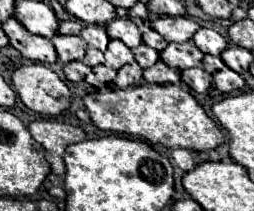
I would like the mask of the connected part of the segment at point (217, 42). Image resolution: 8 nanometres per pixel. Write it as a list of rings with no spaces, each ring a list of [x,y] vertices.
[[[200,28],[192,40],[204,54],[212,54],[212,56],[220,56],[222,50],[228,48],[226,38],[212,28]]]

